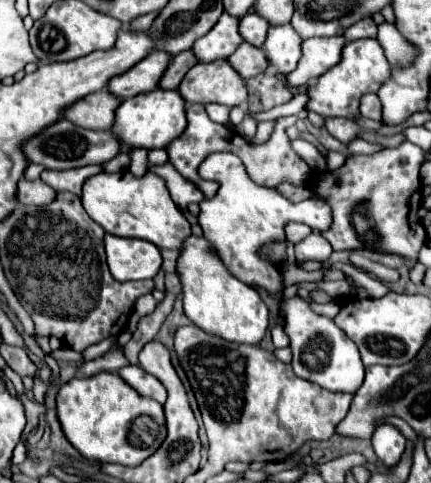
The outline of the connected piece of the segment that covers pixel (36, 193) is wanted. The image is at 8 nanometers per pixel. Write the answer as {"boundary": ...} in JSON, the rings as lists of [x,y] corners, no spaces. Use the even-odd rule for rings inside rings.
{"boundary":[[[41,179],[37,181],[19,181],[17,187],[17,201],[21,205],[37,205],[37,207],[45,207],[55,199],[55,191],[45,185]]]}

